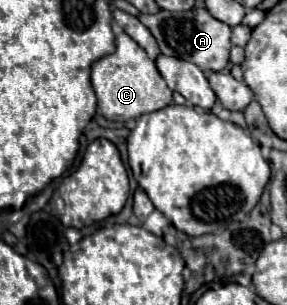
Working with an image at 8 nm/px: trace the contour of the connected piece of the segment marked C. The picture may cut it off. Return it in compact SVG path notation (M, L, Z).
M127 33L117 35L115 53L99 59L93 65L91 83L97 95L99 111L109 121L137 119L143 113L151 113L151 111L167 107L173 99L171 89L167 87L165 79L155 67L155 61L151 61L147 53Z

